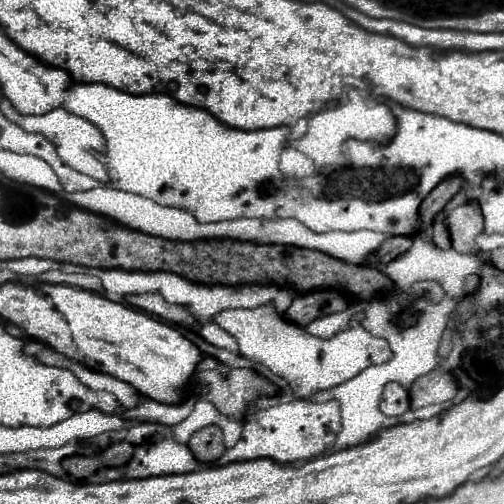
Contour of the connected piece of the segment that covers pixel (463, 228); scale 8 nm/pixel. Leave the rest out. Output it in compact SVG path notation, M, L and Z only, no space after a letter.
M474 202L460 204L456 210L452 210L452 214L446 218L446 226L454 250L459 253L470 254L472 248L476 248L477 245L474 240L477 235L484 231L482 218L483 216L478 212Z

